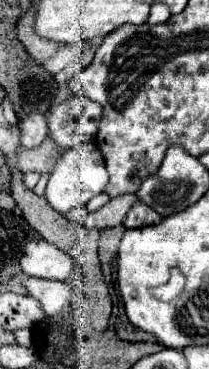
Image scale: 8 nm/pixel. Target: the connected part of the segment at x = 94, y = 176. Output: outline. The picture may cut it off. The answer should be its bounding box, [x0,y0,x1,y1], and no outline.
[45,143,107,213]

